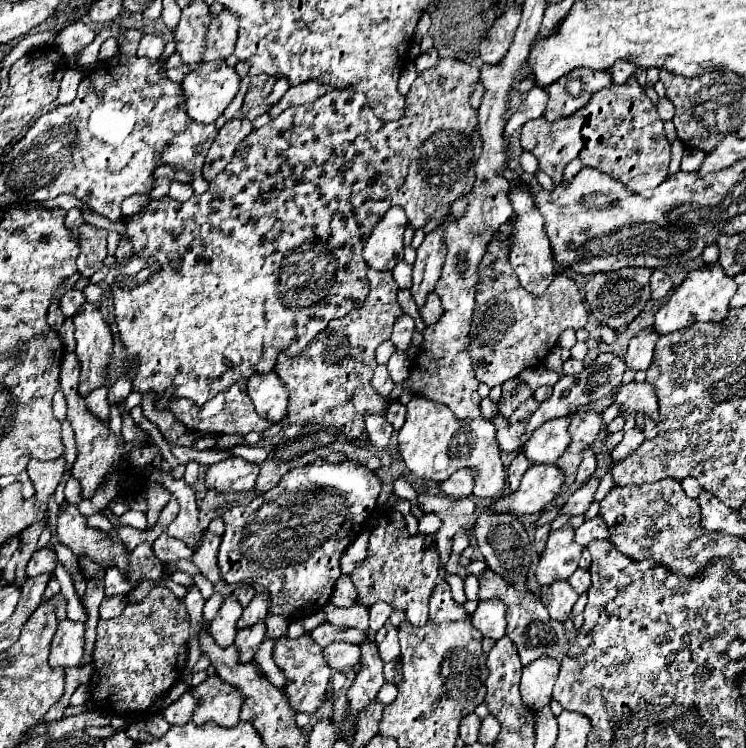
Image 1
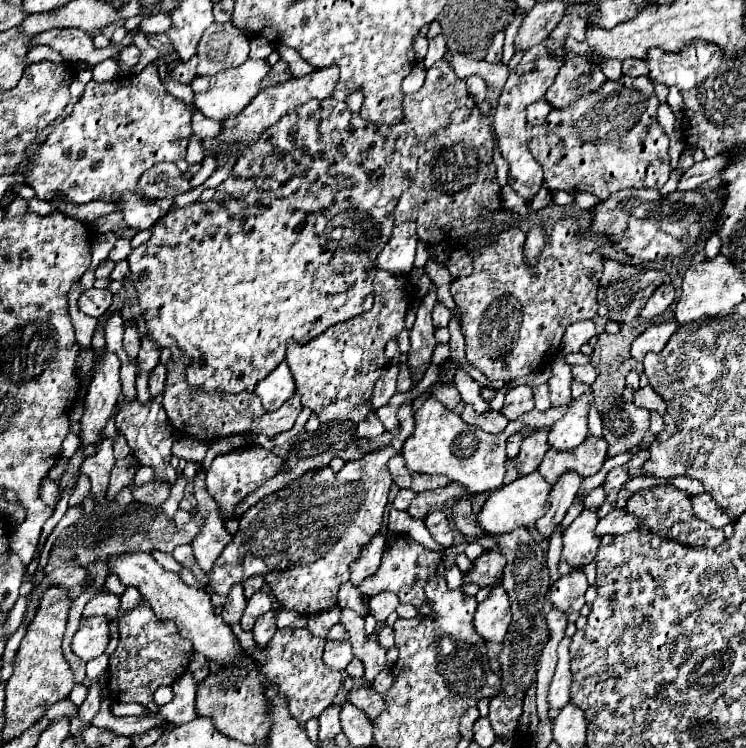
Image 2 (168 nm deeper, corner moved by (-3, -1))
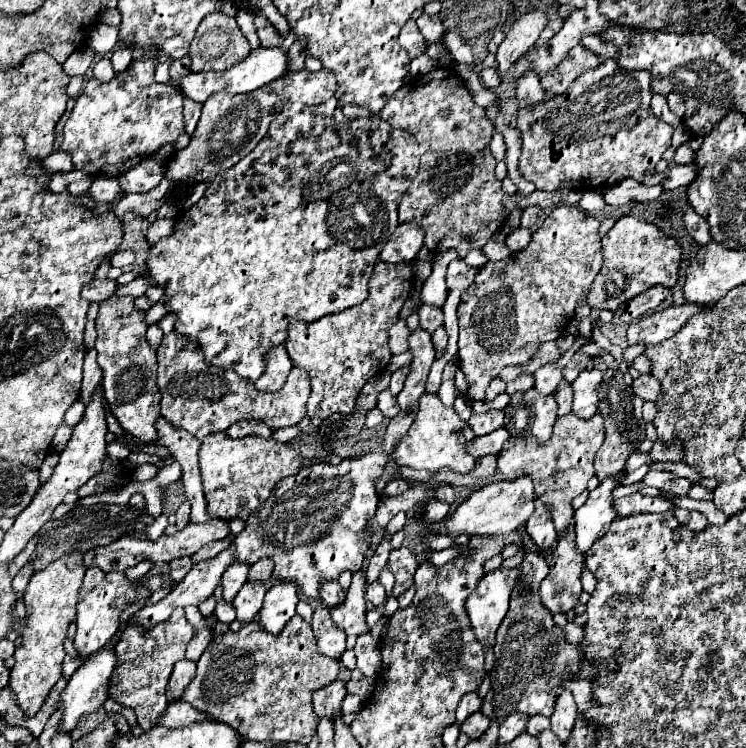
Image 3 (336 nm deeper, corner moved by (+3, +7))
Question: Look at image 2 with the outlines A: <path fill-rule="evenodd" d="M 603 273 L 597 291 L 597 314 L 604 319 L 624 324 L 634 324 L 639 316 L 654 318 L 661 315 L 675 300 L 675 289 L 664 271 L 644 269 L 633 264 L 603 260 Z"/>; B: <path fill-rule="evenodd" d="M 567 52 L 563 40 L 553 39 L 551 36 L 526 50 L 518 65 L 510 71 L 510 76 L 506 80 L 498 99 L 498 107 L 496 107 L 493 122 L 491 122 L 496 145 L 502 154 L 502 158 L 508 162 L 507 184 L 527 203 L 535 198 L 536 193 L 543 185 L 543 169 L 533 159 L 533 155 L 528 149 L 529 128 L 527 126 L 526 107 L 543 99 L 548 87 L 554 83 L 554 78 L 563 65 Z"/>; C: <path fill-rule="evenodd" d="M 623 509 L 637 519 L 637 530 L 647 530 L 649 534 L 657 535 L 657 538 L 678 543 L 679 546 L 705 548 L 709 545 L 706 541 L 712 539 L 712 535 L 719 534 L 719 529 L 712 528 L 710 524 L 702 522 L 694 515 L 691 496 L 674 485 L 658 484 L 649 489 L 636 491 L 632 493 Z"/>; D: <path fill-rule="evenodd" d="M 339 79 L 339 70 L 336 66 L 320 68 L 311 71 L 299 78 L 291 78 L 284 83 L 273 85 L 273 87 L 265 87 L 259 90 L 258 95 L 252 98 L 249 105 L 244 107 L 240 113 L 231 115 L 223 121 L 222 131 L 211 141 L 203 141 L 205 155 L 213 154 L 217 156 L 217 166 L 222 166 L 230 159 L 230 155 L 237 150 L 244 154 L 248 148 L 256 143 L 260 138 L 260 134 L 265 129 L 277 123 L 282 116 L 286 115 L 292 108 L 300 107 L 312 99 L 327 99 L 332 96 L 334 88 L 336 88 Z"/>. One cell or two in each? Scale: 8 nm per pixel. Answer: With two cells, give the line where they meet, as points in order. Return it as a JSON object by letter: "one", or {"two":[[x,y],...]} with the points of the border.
{"A":{"two":[[669,282],[663,282],[648,297],[639,312],[640,315]]},"B":"one","C":"one","D":"one"}

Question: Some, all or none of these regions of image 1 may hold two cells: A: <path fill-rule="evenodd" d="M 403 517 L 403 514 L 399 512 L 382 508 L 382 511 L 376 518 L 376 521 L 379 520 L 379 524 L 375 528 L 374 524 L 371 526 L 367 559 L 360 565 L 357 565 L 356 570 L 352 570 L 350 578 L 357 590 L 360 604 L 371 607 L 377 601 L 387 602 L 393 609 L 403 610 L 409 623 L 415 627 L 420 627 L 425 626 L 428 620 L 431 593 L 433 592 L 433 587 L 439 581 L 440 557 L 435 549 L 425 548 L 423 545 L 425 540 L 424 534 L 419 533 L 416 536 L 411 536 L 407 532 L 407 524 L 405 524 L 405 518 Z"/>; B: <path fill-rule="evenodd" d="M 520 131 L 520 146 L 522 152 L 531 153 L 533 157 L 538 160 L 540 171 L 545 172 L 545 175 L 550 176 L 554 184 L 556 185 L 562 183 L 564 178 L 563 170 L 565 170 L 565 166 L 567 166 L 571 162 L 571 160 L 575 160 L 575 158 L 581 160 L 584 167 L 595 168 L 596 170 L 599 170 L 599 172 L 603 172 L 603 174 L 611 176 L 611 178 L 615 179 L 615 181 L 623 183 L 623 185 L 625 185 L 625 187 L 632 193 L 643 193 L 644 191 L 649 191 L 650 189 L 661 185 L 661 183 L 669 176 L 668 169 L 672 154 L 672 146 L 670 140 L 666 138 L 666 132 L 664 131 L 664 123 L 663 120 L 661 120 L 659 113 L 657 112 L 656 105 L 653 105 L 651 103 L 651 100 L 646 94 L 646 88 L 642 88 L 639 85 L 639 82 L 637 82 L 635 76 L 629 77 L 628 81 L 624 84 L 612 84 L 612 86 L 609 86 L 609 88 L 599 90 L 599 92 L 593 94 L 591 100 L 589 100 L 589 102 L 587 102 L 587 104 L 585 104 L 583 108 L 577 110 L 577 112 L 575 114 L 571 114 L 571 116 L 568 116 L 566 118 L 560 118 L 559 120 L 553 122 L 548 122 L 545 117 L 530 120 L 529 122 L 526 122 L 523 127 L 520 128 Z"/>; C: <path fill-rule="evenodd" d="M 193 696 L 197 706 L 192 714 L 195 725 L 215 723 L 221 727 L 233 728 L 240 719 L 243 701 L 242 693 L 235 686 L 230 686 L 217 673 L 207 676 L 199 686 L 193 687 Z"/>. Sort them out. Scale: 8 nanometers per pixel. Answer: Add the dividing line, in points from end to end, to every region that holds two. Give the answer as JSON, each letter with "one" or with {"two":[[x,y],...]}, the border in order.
{"A":"one","B":"one","C":"one"}

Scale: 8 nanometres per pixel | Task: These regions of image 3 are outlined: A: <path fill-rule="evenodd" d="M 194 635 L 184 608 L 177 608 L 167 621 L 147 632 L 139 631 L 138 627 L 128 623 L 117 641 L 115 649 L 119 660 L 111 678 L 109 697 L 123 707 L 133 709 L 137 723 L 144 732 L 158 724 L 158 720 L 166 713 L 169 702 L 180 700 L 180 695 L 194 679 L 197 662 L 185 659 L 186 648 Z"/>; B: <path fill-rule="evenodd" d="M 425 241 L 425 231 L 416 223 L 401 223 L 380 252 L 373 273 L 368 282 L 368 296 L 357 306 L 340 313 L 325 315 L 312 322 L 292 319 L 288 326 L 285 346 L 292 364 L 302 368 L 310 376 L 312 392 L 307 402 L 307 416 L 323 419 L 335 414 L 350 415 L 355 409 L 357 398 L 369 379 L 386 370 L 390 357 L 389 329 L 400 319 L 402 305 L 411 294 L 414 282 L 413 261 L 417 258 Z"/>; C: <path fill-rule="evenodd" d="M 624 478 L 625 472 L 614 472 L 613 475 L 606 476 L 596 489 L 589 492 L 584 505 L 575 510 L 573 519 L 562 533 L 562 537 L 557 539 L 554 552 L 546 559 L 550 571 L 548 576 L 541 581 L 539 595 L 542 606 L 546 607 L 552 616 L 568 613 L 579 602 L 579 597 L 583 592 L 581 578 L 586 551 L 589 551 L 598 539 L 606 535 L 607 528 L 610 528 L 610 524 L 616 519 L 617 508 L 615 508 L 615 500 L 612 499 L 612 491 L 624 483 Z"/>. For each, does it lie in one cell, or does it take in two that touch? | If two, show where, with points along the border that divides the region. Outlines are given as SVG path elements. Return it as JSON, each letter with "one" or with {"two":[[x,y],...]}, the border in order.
{"A":{"two":[[184,658],[173,667],[169,675],[165,687],[165,695],[168,702]]},"B":{"two":[[379,260],[386,262],[412,262]]},"C":{"two":[[573,518],[575,547],[584,554]]}}

